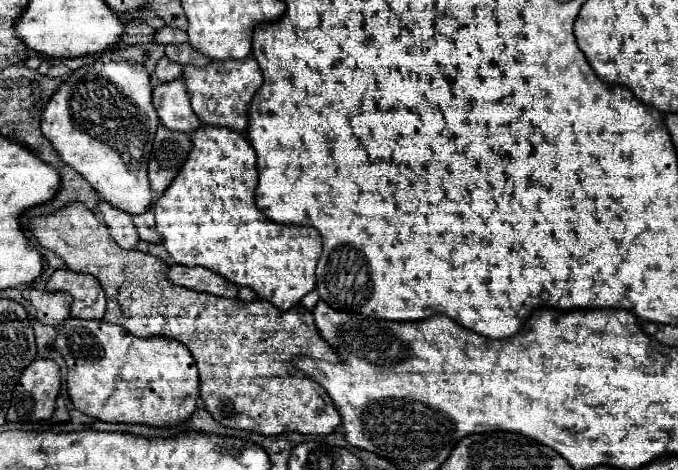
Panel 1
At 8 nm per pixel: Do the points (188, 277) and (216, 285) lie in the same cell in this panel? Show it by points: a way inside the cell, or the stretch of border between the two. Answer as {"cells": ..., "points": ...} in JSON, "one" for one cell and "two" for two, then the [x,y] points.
{"cells":"one","points":[[203,274]]}

